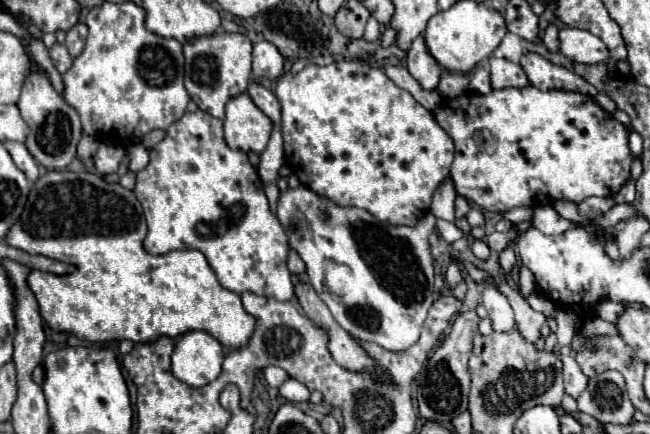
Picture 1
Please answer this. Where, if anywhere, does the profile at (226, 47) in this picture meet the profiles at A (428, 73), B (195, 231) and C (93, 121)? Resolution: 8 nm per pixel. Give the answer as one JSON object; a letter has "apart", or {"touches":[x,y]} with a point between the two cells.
{"A":"apart","B":{"touches":[210,114]},"C":{"touches":[184,72]}}

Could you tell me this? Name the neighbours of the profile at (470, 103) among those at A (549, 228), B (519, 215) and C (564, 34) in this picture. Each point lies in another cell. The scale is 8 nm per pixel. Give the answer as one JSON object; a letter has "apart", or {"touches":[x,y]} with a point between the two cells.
{"A":{"touches":[541,204]},"B":{"touches":[516,207]},"C":"apart"}

